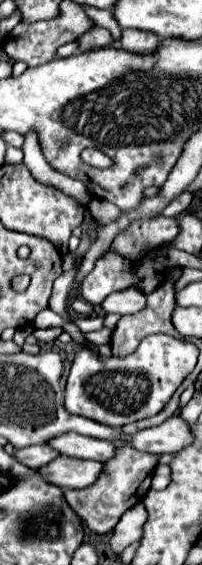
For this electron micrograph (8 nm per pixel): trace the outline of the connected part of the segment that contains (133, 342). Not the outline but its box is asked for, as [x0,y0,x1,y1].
[111,268,181,358]

